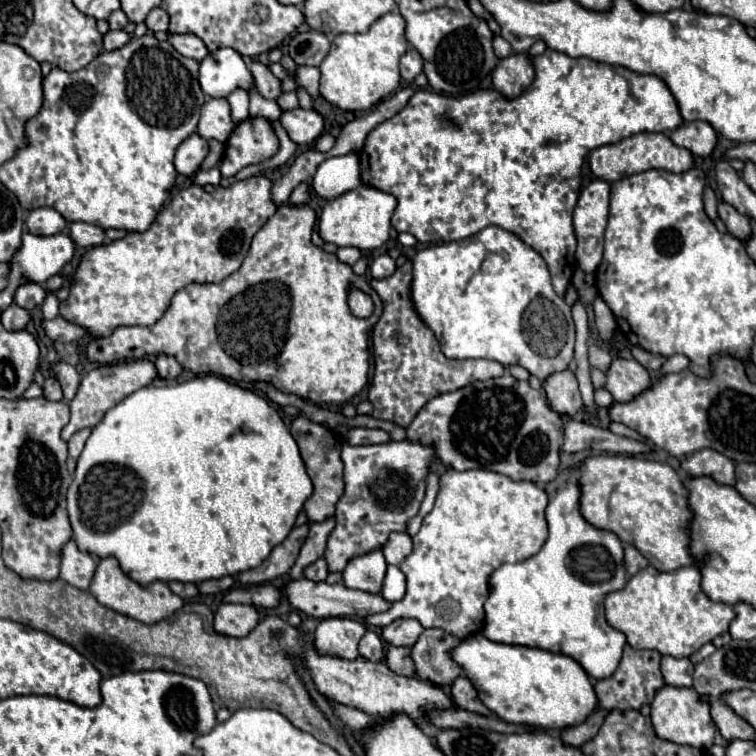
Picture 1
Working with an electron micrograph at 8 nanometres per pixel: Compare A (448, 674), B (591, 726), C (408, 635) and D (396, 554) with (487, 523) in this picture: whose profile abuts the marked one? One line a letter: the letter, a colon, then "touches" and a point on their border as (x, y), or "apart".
A: touches (445, 631)
B: apart
C: touches (404, 618)
D: touches (411, 551)

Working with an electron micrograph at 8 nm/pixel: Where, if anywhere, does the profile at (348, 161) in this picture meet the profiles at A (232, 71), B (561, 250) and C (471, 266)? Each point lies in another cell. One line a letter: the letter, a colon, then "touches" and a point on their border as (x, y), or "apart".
A: apart
B: touches (359, 167)
C: apart

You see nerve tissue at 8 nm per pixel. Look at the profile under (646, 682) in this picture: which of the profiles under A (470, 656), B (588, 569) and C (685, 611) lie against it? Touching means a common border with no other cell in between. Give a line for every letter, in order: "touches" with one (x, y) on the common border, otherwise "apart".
A: touches (596, 693)
B: touches (616, 668)
C: touches (644, 648)

